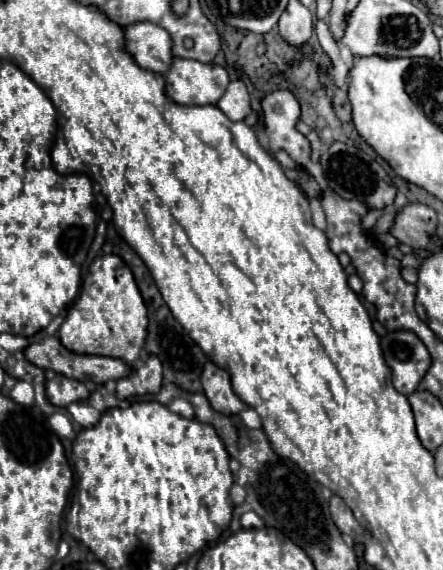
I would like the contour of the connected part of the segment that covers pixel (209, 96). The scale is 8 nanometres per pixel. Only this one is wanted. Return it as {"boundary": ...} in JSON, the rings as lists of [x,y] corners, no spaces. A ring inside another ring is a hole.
{"boundary":[[[176,58],[166,74],[166,94],[178,104],[218,104],[230,76],[220,64]]]}

